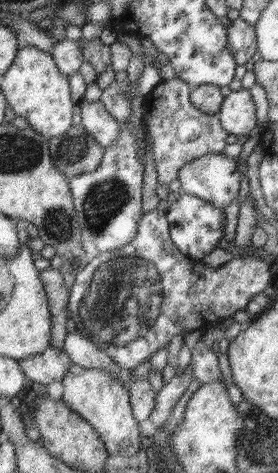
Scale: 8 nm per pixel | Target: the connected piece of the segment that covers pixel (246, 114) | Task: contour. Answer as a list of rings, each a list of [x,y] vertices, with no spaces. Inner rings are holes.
[[[241,88],[238,91],[231,90],[224,97],[218,116],[225,131],[239,135],[249,135],[257,124],[255,116],[255,104],[249,90]]]

